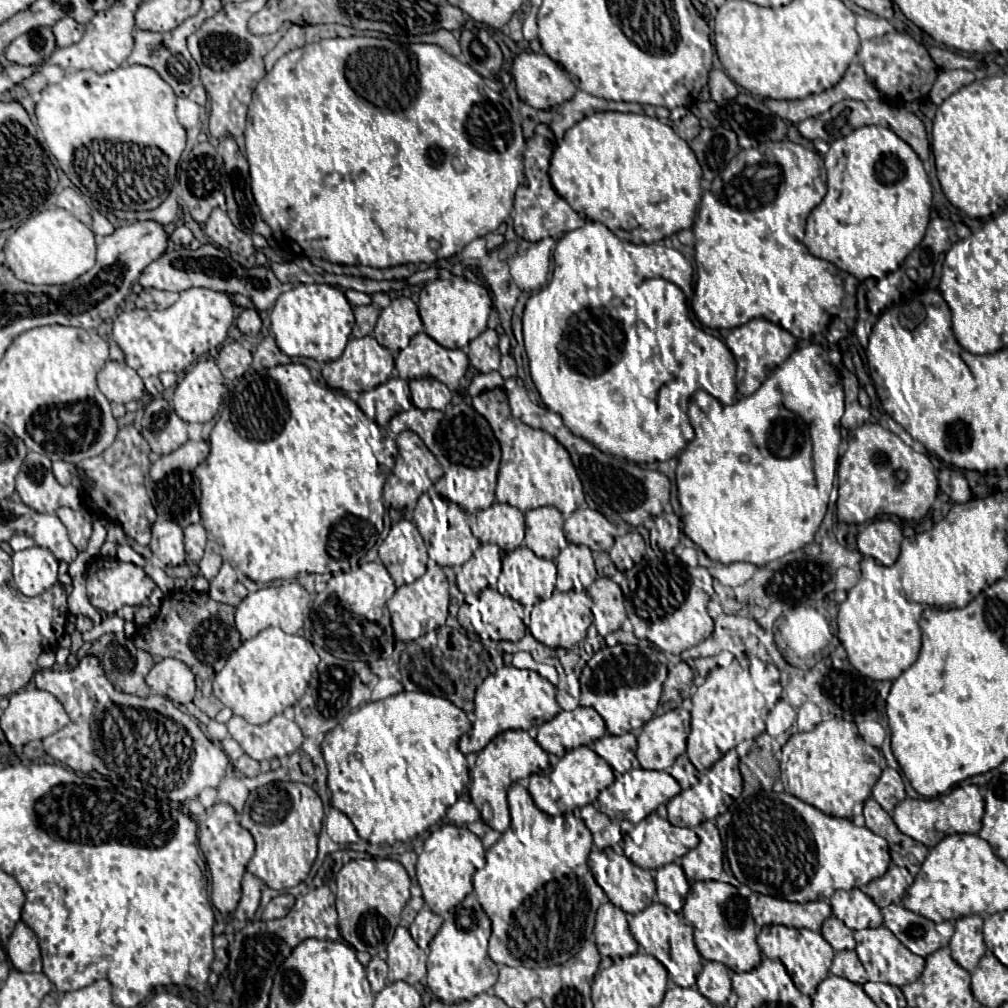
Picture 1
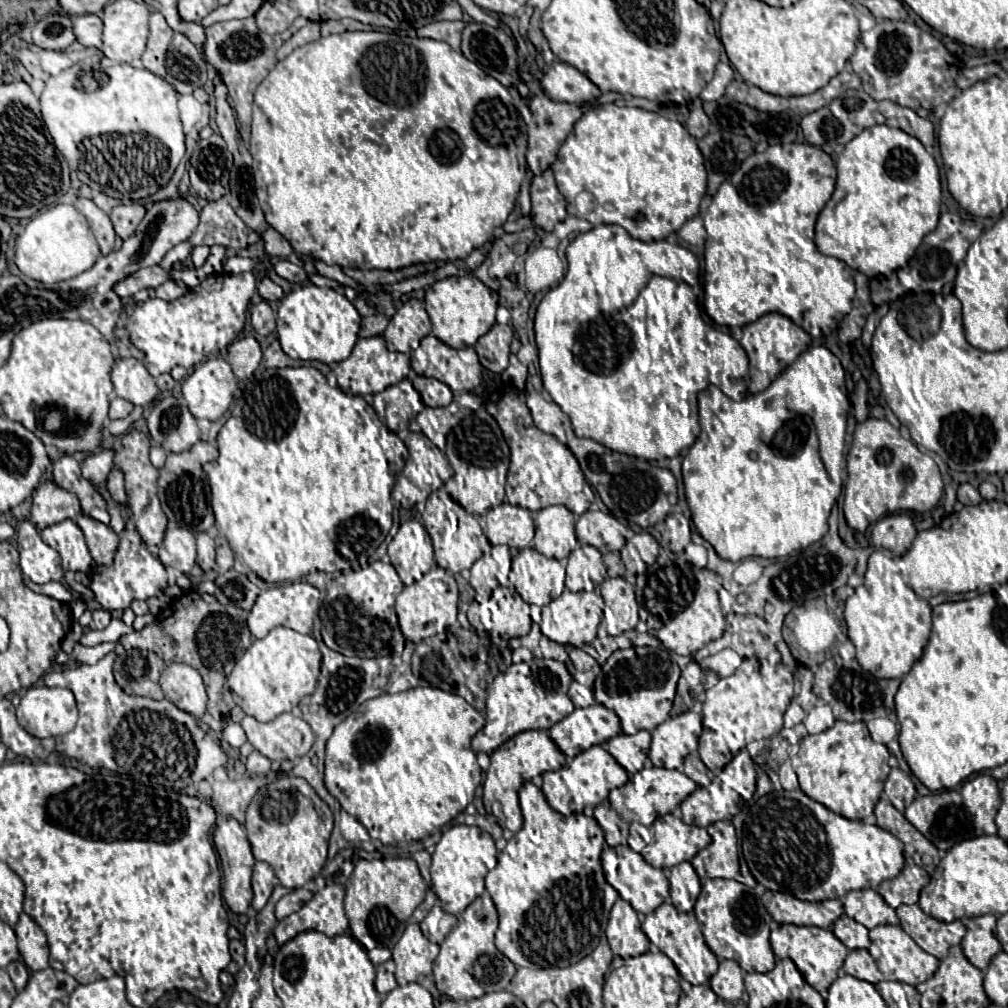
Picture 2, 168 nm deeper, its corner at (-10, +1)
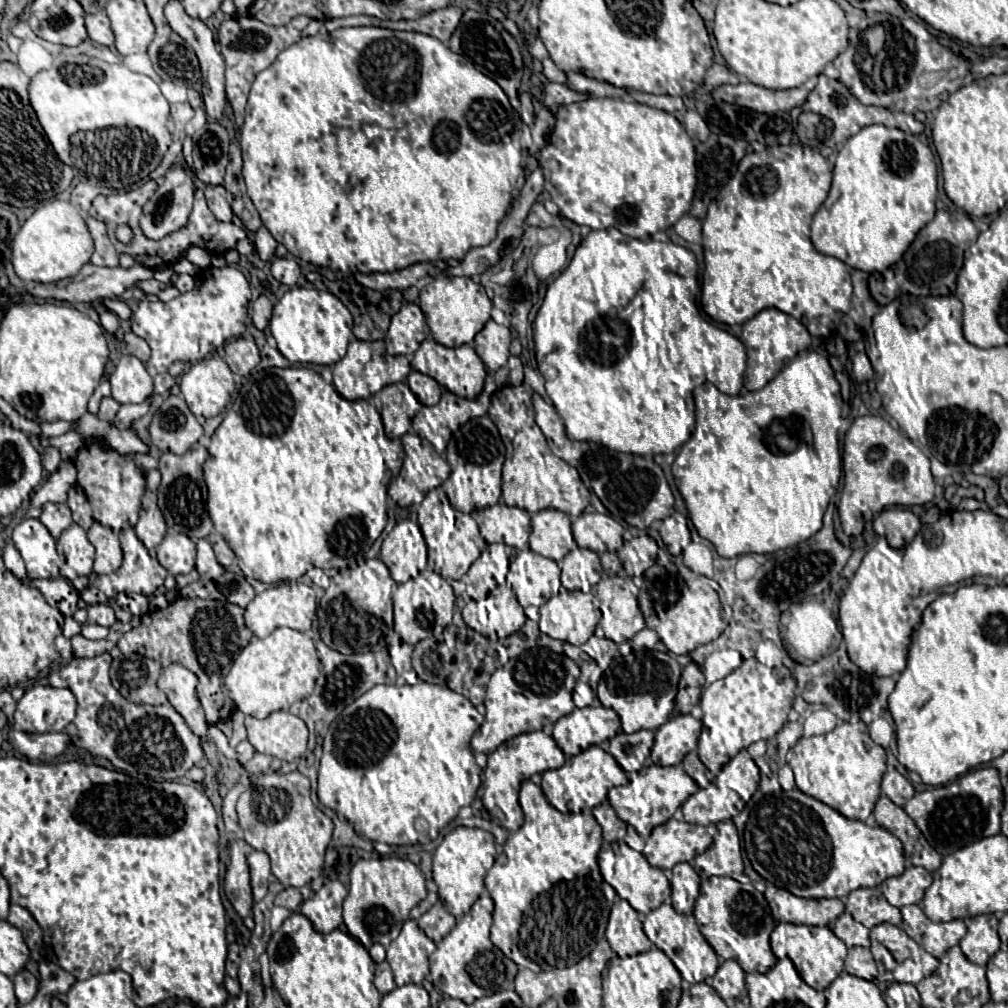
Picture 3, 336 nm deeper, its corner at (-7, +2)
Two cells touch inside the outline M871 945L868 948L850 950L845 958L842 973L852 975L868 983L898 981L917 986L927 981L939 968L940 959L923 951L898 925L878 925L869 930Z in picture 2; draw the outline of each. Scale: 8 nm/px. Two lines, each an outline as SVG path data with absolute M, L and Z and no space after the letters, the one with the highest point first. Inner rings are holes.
M878 925L869 930L871 945L869 954L875 959L884 980L898 981L908 985L917 986L927 981L939 968L940 959L923 951L903 929L898 925Z
M868 948L850 950L845 958L842 973L852 975L868 983L878 984L884 980L875 959L869 954Z

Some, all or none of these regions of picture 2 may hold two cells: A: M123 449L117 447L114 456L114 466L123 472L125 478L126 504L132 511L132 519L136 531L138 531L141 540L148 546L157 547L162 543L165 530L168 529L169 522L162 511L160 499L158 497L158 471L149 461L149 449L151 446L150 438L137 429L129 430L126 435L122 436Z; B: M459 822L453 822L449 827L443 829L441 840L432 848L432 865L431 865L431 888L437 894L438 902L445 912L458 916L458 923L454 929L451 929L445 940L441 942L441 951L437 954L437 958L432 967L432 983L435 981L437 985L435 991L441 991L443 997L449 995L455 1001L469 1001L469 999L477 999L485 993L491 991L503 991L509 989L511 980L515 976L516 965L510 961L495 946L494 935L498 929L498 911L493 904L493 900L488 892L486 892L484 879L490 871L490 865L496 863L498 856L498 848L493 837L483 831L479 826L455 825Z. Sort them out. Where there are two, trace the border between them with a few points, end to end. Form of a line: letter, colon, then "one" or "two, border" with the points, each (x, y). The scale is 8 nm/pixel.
A: one
B: two, border (485, 892), (483, 891), (477, 896), (459, 916)

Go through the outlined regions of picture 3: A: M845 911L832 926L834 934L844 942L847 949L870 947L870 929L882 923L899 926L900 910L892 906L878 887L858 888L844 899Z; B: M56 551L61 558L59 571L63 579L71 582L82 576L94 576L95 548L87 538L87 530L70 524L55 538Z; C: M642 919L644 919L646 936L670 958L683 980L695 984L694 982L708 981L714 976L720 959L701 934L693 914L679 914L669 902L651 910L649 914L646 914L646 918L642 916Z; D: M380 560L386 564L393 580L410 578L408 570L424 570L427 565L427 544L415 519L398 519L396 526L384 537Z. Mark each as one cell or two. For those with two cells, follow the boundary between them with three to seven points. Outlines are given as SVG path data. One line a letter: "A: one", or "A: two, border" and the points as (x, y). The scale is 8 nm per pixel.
A: two, border (845, 911), (857, 920), (869, 929)
B: one
C: one
D: one

